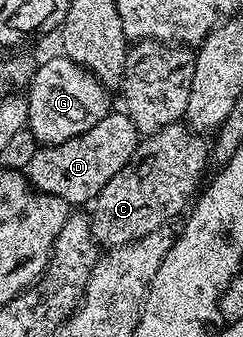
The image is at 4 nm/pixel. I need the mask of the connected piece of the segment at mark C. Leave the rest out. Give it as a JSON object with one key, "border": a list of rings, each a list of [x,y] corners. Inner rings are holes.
{"border":[[[177,122],[155,131],[140,142],[139,148],[136,149],[134,157],[127,162],[125,169],[121,169],[121,173],[117,173],[117,177],[113,177],[109,185],[105,185],[105,189],[101,189],[99,196],[93,200],[93,206],[90,208],[92,211],[89,211],[91,232],[100,248],[110,249],[137,241],[145,237],[145,233],[153,233],[159,227],[170,224],[170,219],[174,215],[182,216],[188,210],[193,196],[204,182],[203,170],[209,167],[209,143],[203,139],[206,138],[192,131],[190,126]]]}

